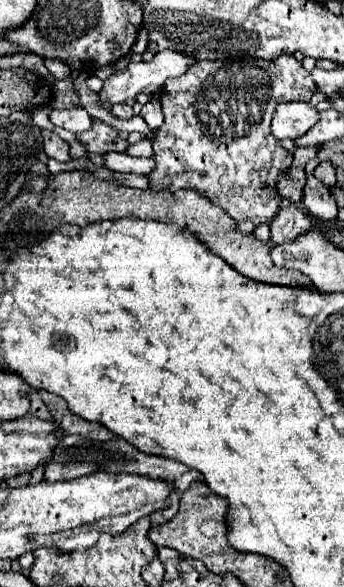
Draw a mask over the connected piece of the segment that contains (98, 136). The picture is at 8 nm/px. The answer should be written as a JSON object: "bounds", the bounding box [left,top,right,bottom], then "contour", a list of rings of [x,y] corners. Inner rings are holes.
{"bounds":[77,120,129,166],"contour":[[[100,120],[93,122],[93,128],[89,132],[77,134],[77,138],[85,144],[89,152],[89,160],[97,166],[103,166],[105,152],[126,152],[129,144],[121,139],[116,129],[108,126]]]}

